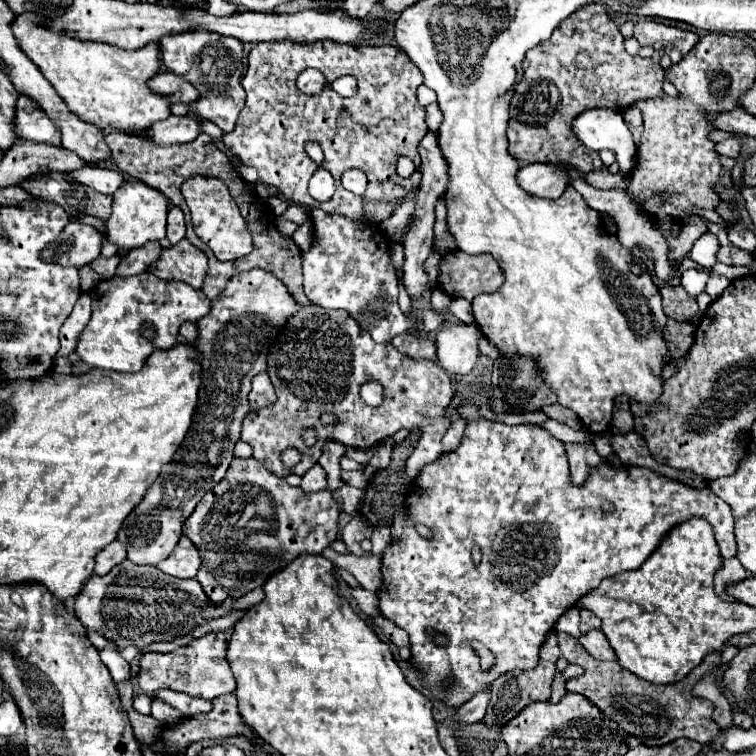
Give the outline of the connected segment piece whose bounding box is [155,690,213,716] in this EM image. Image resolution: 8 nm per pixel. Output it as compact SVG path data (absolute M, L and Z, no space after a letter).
M159 690L155 696L159 700L165 700L169 704L173 704L173 708L181 710L185 716L197 716L197 714L209 712L209 708L213 708L211 702L199 700L199 698L193 698L189 694L181 694L181 692L165 692L165 690Z

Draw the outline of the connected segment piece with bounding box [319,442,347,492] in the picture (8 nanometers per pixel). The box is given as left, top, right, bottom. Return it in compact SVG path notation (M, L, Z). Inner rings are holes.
M327 442L327 444L325 444L325 450L323 450L323 456L319 458L319 464L321 464L321 468L325 468L327 478L329 478L327 490L331 490L331 492L339 490L341 484L343 484L341 478L339 478L339 474L341 474L339 460L341 460L345 448L347 448L347 446L343 446L343 444L339 444L339 442Z

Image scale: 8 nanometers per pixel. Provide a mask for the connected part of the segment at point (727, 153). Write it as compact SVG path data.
M731 134L729 138L717 142L717 144L715 144L715 150L719 152L719 156L725 156L725 158L739 158L739 154L741 154L741 136Z

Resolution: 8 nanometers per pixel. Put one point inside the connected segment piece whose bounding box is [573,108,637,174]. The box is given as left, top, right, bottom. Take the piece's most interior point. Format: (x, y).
(599, 129)

